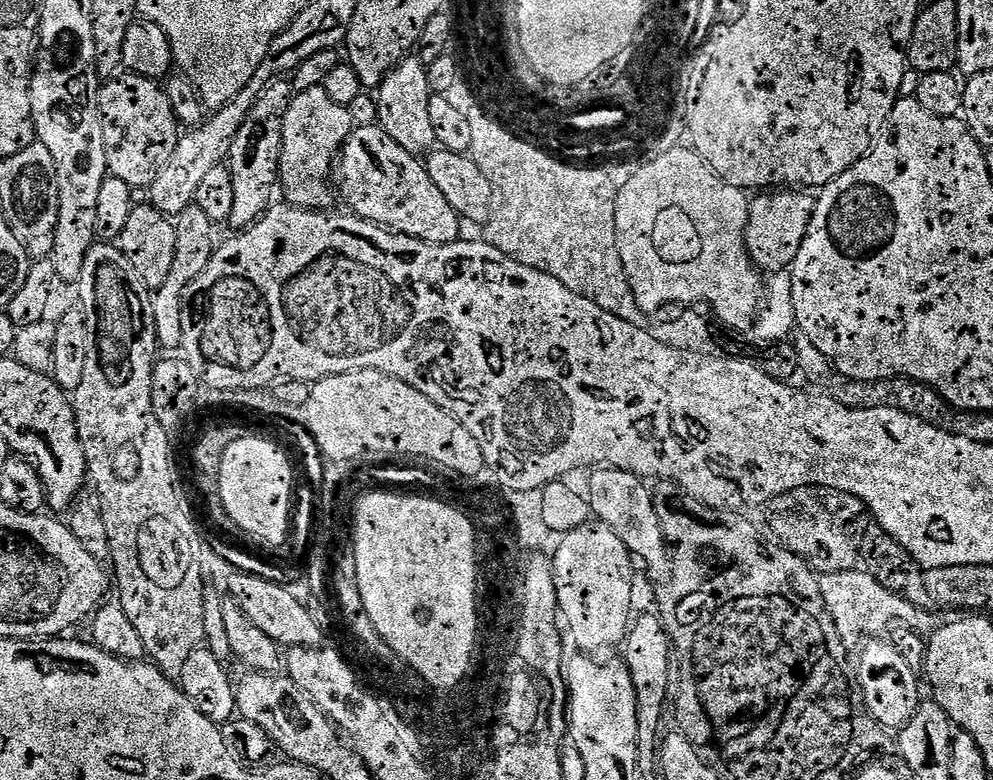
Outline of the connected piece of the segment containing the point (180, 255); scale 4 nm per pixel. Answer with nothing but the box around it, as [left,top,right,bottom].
[152,203,218,349]

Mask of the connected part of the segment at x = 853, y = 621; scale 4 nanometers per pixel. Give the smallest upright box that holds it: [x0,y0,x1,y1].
[819,572,933,642]

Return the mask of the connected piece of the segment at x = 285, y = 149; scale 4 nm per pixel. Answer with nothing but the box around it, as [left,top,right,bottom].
[279,86,354,210]

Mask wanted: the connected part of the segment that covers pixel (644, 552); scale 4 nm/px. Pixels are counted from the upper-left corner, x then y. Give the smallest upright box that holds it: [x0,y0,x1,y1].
[586,468,670,569]

